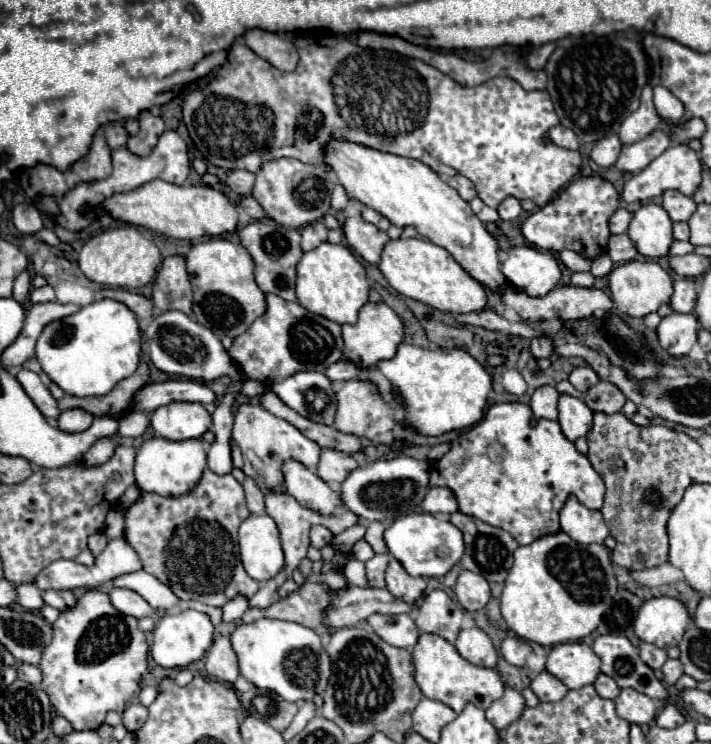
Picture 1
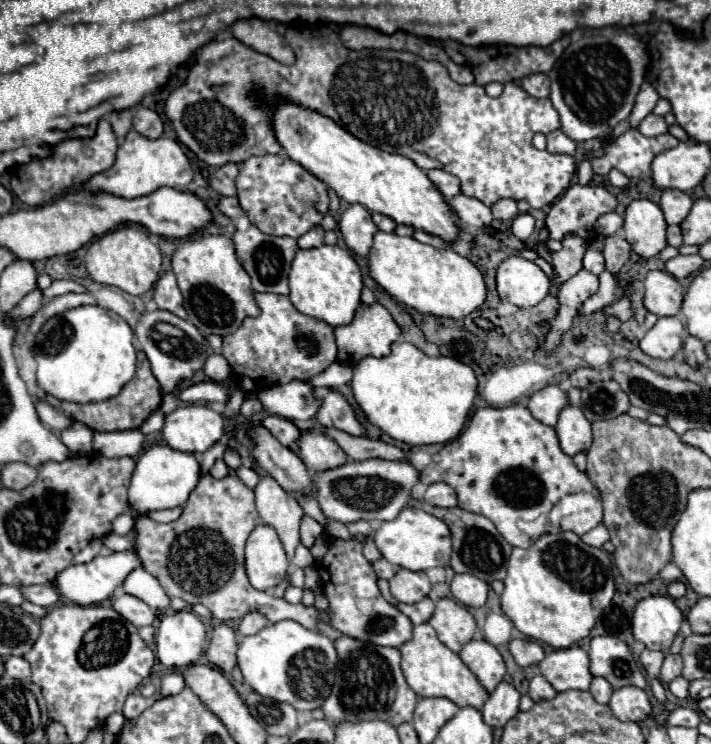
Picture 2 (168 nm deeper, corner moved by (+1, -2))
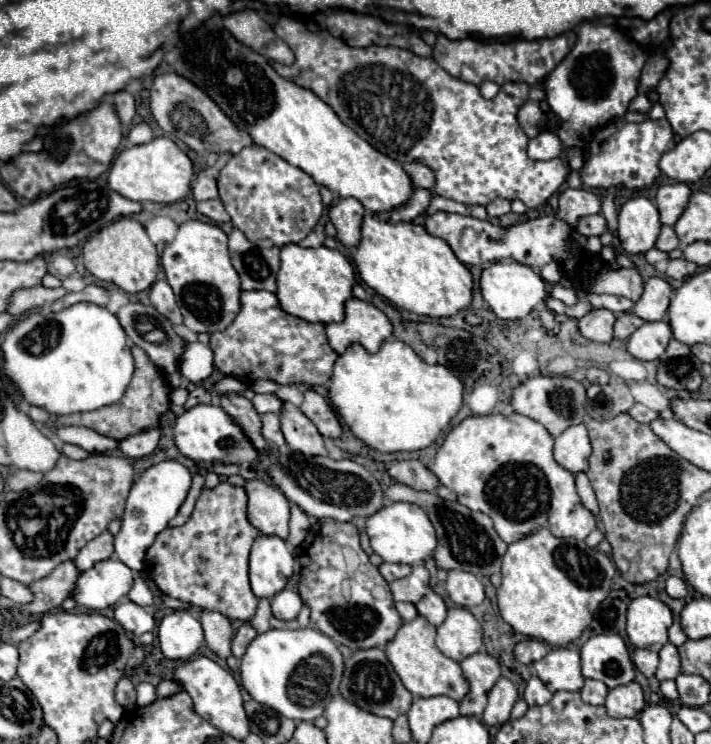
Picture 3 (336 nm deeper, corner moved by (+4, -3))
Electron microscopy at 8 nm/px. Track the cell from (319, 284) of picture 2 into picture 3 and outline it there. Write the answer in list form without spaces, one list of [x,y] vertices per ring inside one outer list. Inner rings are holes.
[[[287,244],[281,248],[281,268],[277,272],[277,300],[279,306],[307,322],[341,322],[345,318],[345,300],[349,300],[351,286],[355,282],[353,266],[339,252],[327,246],[303,248],[299,244]]]

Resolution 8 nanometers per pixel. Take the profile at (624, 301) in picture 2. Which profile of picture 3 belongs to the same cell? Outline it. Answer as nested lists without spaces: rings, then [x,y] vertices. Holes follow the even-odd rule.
[[[597,308],[579,320],[579,332],[587,340],[603,344],[613,340],[613,324],[615,324],[615,314],[609,310]]]

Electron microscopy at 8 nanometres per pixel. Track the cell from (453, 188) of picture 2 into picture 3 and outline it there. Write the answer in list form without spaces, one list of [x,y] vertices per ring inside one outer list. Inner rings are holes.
[[[411,162],[411,164],[403,164],[405,172],[409,174],[413,184],[421,184],[421,188],[429,188],[433,190],[433,172],[421,164],[421,162]]]

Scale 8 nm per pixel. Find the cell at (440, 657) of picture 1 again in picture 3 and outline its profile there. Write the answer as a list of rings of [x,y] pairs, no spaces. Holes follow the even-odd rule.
[[[417,616],[411,622],[403,622],[397,630],[395,638],[385,646],[385,654],[393,664],[397,676],[401,678],[403,686],[417,696],[449,696],[453,700],[461,700],[467,694],[467,682],[463,678],[461,666],[455,660],[449,660],[437,646],[435,646],[435,626],[429,624],[423,616]]]

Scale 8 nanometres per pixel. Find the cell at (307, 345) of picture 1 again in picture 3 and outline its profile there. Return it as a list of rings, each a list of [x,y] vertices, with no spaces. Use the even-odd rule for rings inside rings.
[[[251,290],[251,292],[241,292],[241,310],[237,318],[231,322],[231,326],[223,332],[213,332],[211,342],[209,342],[213,354],[215,354],[215,366],[225,374],[239,378],[243,382],[253,382],[253,380],[273,380],[277,384],[327,384],[333,372],[333,364],[337,360],[337,352],[329,346],[327,336],[325,336],[325,326],[323,324],[311,324],[301,318],[289,316],[287,312],[281,310],[277,296],[267,290]]]

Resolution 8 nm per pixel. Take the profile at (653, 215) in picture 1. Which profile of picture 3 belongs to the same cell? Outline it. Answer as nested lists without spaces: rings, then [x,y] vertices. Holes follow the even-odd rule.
[[[635,196],[621,206],[617,238],[627,254],[645,254],[651,250],[659,228],[659,210],[645,196]]]

